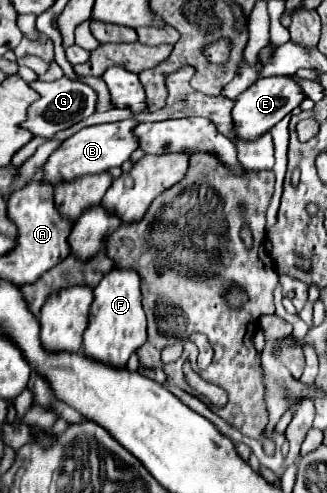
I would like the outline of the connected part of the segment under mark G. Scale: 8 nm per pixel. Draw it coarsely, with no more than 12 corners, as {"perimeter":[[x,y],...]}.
{"perimeter":[[67,77],[35,81],[25,127],[53,137],[93,115],[97,93]]}

